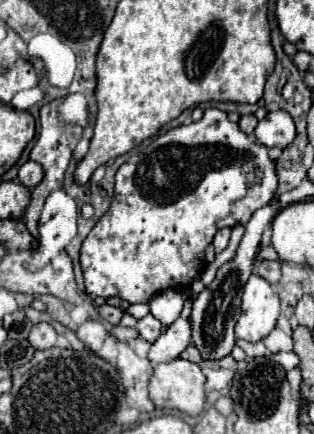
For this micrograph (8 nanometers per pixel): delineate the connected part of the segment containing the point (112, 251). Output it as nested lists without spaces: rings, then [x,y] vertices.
[[[209,108],[205,110],[203,118],[199,122],[191,122],[187,126],[179,126],[173,130],[167,130],[165,134],[159,134],[141,154],[133,156],[129,162],[125,162],[115,176],[115,198],[111,202],[109,212],[95,224],[95,228],[89,232],[89,236],[85,238],[83,246],[81,246],[81,268],[83,268],[83,276],[85,276],[85,288],[89,298],[123,298],[129,304],[135,302],[149,302],[153,298],[153,294],[173,288],[173,290],[183,290],[187,288],[203,270],[205,270],[205,248],[211,244],[213,236],[217,234],[219,228],[225,226],[237,226],[237,224],[247,224],[247,220],[253,216],[253,212],[261,206],[265,206],[267,202],[271,202],[271,198],[275,196],[277,190],[277,172],[275,172],[275,162],[269,158],[269,148],[259,144],[257,140],[249,138],[239,124],[231,122],[227,118],[225,112],[217,110],[217,108]]]

